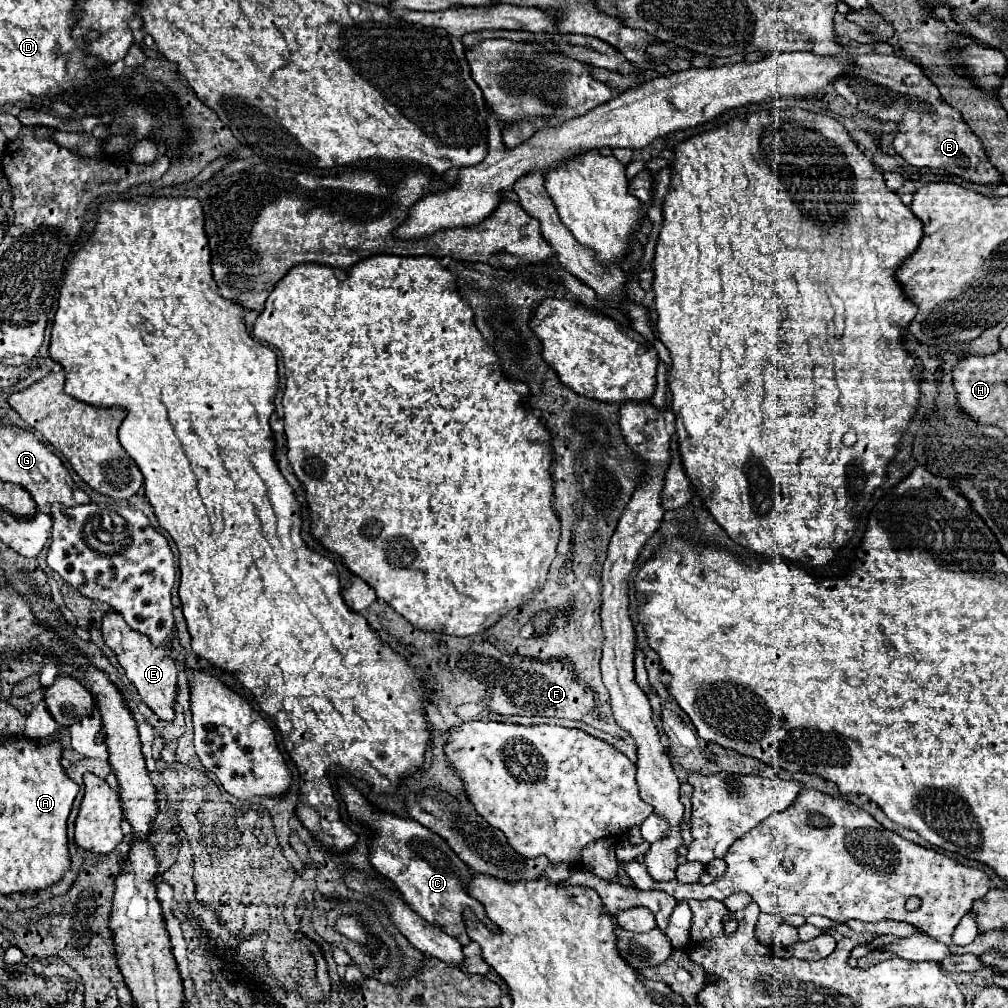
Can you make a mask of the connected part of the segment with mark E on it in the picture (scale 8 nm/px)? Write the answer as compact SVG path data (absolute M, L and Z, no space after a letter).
M107 612L103 616L101 632L105 638L105 644L117 654L119 664L123 666L127 678L137 688L141 700L161 718L161 720L173 720L173 700L175 700L175 684L177 684L177 666L173 658L173 650L167 646L155 646L151 644L149 636L131 630L123 616L119 612Z

